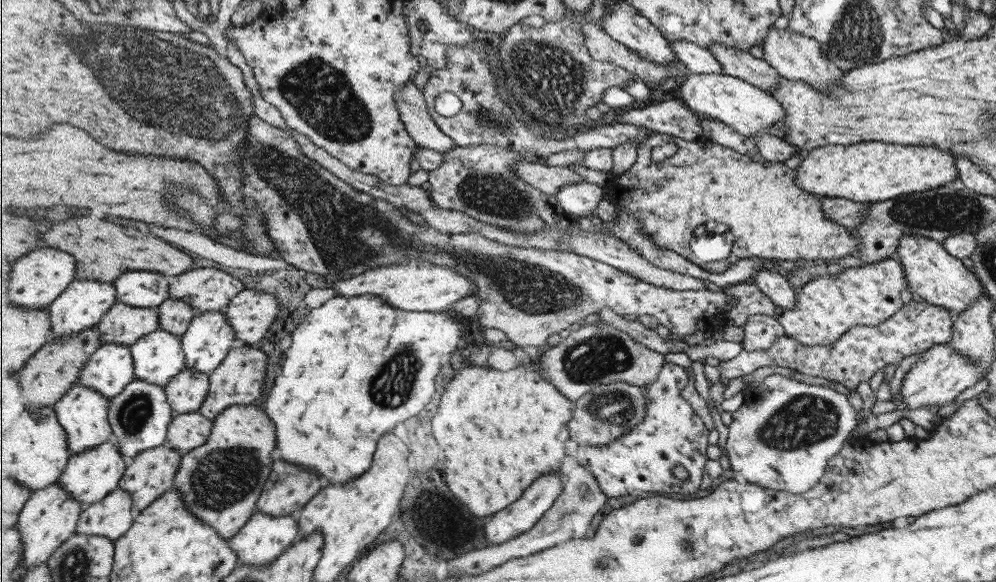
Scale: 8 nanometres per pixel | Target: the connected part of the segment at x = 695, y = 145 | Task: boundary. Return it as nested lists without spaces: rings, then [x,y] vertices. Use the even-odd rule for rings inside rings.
[[[660,133],[651,135],[638,146],[637,162],[627,172],[618,175],[617,180],[604,186],[606,187],[605,198],[611,201],[618,210],[627,208],[627,212],[634,214],[661,248],[674,250],[709,272],[725,272],[741,259],[751,257],[779,259],[786,263],[797,259],[814,262],[841,258],[856,251],[858,242],[850,235],[850,230],[823,216],[820,197],[795,186],[795,170],[787,168],[784,162],[755,162],[749,158],[749,155],[741,154],[709,138],[691,142],[675,137],[673,141],[678,146],[676,153],[660,163],[655,163],[651,158],[651,152],[664,140],[665,137]],[[709,220],[726,224],[735,236],[731,253],[721,262],[701,262],[689,246],[692,244],[695,233]]]

